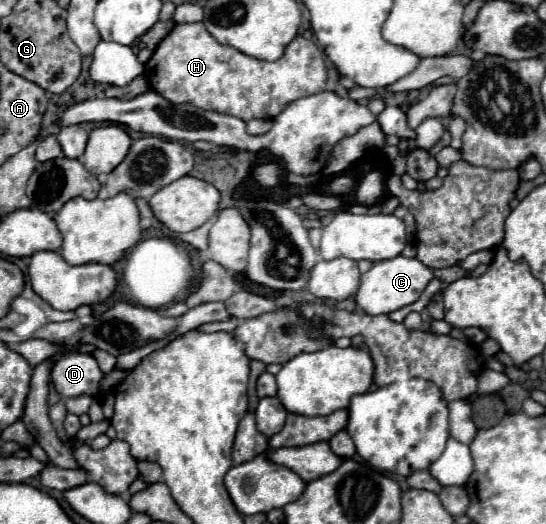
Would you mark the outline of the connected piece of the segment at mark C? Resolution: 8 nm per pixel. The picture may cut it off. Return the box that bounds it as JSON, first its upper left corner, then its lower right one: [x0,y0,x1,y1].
[356,257,432,315]

